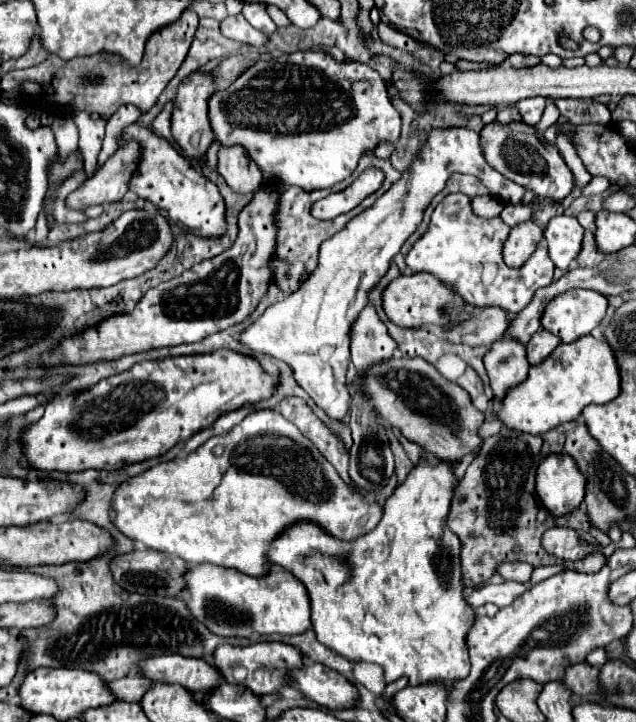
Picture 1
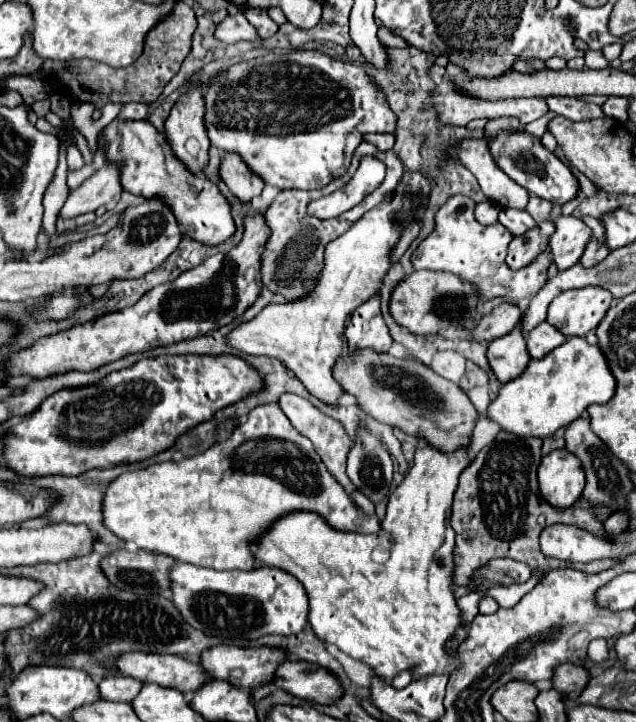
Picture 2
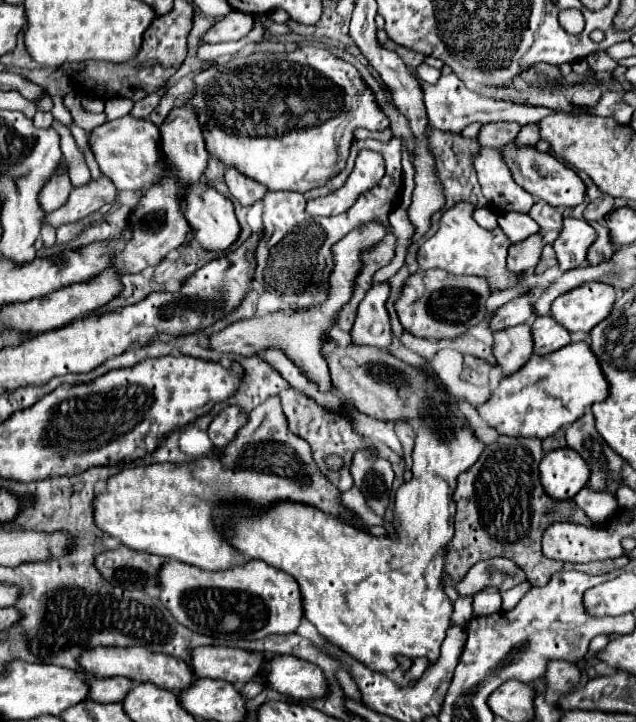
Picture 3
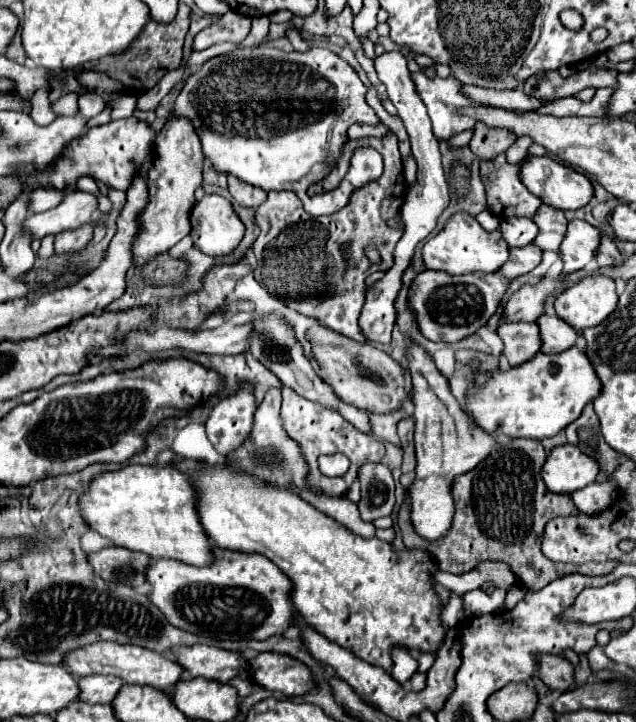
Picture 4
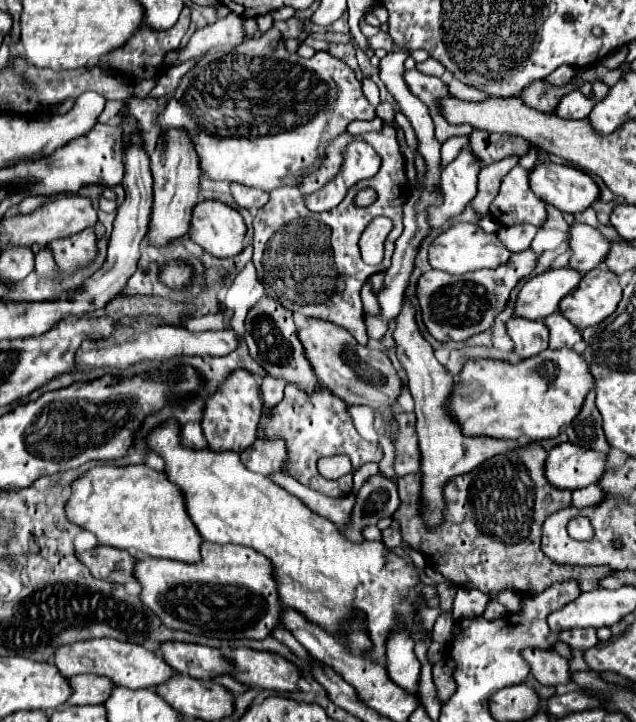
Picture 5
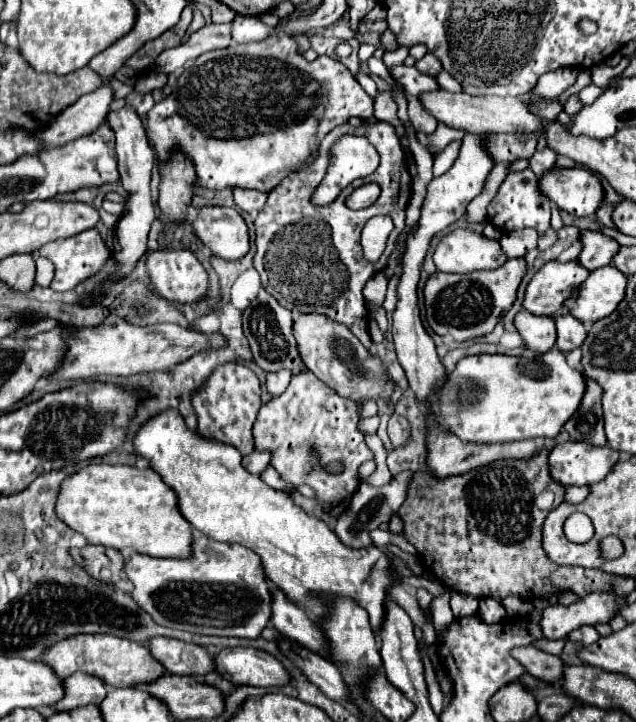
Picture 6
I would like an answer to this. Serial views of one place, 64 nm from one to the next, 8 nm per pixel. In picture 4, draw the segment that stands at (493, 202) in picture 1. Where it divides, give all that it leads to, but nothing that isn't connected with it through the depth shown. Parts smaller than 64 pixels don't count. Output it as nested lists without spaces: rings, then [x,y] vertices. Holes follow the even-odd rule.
[[[482,210],[482,212],[476,216],[476,220],[478,220],[478,224],[480,224],[482,228],[486,228],[488,232],[492,232],[492,230],[498,228],[498,216],[492,214],[490,210]]]

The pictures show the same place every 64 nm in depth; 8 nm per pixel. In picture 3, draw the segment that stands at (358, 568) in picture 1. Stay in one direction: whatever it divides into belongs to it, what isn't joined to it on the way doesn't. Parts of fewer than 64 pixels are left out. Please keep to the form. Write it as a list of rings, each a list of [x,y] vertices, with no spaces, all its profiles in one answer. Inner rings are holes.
[[[428,416],[420,420],[420,430],[414,446],[414,466],[412,478],[404,482],[394,496],[394,528],[396,538],[392,536],[370,536],[358,528],[346,526],[326,512],[296,504],[280,502],[268,512],[236,512],[228,520],[228,538],[230,542],[250,560],[264,560],[266,564],[288,572],[296,578],[302,590],[304,616],[310,620],[316,630],[334,646],[338,646],[348,656],[356,658],[364,666],[388,674],[400,666],[398,656],[428,658],[434,664],[440,656],[442,640],[452,626],[454,606],[444,592],[442,576],[446,568],[446,546],[454,536],[454,488],[456,478],[470,468],[484,450],[484,444],[474,436],[464,418],[450,416]],[[436,426],[452,428],[452,438],[442,440],[436,434]]]

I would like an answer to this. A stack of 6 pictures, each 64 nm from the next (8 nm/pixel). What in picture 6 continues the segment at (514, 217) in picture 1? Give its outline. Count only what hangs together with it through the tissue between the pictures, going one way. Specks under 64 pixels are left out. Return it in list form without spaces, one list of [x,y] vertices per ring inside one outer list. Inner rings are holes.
[[[534,228],[504,232],[500,236],[500,246],[508,254],[508,258],[520,258],[536,246],[536,238],[538,238],[538,232]]]

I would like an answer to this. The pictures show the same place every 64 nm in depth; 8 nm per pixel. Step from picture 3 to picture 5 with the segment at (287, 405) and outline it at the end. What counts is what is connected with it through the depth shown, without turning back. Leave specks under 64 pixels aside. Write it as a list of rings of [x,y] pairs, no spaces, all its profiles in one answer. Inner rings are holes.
[[[288,384],[284,390],[284,400],[276,406],[276,410],[272,410],[272,418],[260,420],[258,434],[268,438],[282,438],[286,442],[290,456],[290,474],[294,474],[298,482],[326,496],[346,496],[352,490],[354,470],[358,470],[362,464],[368,462],[380,462],[384,456],[382,448],[376,448],[372,442],[366,442],[356,432],[346,408],[348,406],[340,398],[332,396],[326,388],[320,388],[316,394],[306,394],[296,386]],[[334,454],[346,454],[352,460],[352,472],[338,480],[326,480],[316,470],[316,460],[320,456],[334,456]]]

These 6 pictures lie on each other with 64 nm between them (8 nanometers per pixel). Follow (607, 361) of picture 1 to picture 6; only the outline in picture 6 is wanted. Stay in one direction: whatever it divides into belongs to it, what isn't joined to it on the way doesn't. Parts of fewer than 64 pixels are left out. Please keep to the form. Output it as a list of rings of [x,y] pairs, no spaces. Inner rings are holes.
[[[550,350],[536,358],[478,354],[478,356],[466,356],[458,362],[456,370],[448,376],[442,390],[430,398],[430,406],[436,422],[446,426],[460,440],[476,444],[512,442],[524,438],[556,438],[562,426],[576,414],[584,392],[586,392],[584,372],[580,368],[568,366],[566,356],[560,350]]]

